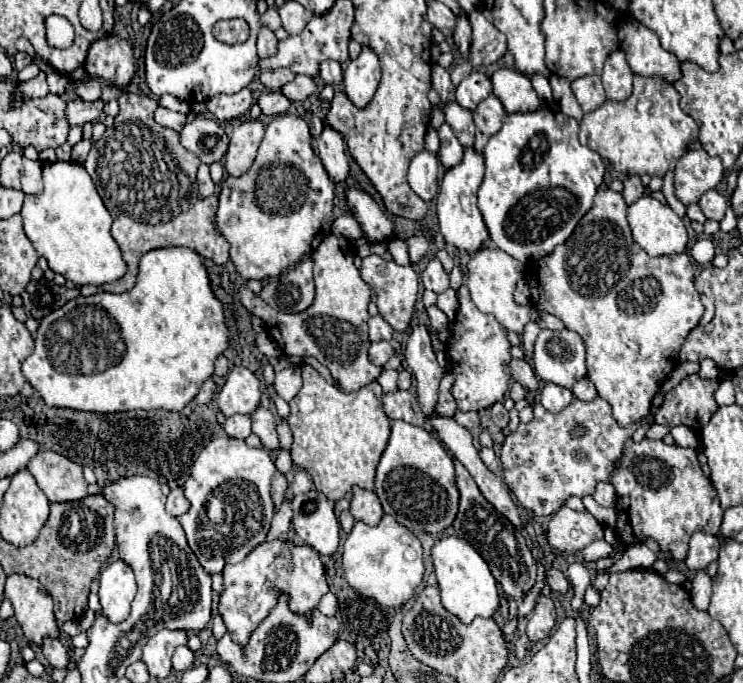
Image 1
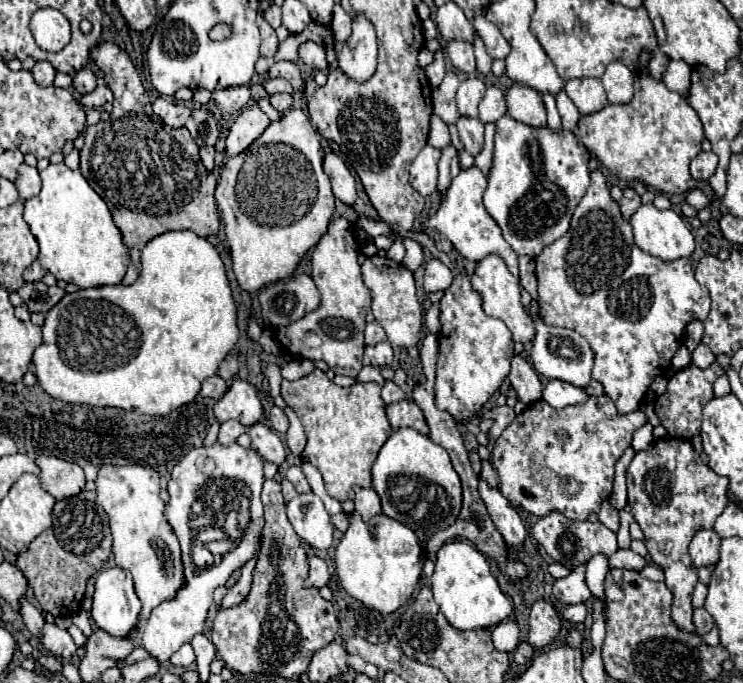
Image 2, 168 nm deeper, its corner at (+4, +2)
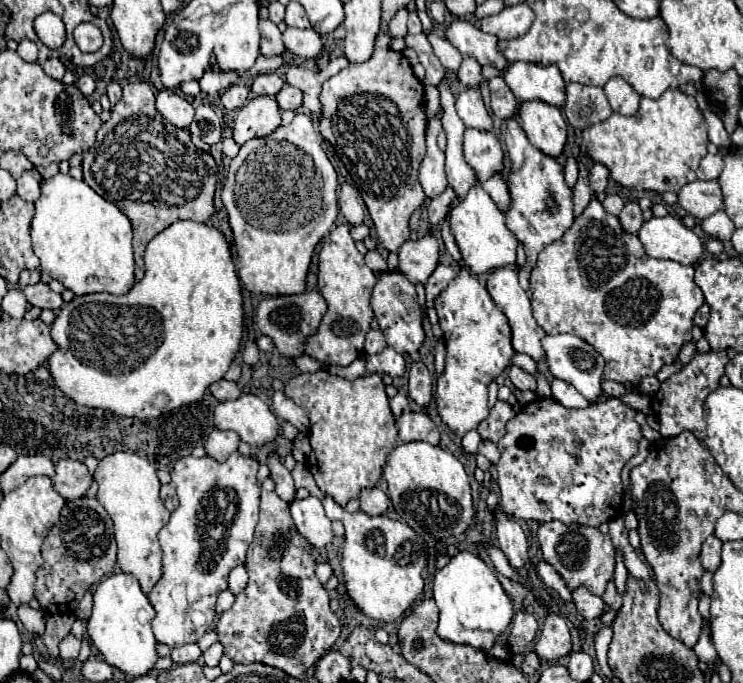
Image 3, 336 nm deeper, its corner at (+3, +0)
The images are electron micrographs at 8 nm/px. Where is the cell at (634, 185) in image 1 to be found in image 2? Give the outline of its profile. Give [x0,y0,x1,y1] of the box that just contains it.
[618,188,640,220]

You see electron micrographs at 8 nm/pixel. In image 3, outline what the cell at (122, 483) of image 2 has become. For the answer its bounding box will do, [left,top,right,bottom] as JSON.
[93,452,171,594]

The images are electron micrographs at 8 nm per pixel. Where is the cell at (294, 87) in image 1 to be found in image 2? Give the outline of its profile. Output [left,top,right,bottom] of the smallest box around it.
[262,78,294,94]

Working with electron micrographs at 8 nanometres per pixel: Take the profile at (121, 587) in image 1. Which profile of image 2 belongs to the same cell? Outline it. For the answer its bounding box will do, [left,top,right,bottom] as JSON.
[92,566,142,638]

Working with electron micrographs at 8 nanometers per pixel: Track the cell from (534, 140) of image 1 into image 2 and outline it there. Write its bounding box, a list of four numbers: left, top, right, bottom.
[484,114,590,256]

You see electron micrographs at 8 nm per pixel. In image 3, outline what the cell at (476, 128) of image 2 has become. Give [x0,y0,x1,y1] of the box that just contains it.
[463,128,503,180]

